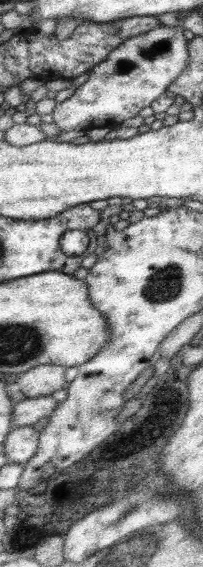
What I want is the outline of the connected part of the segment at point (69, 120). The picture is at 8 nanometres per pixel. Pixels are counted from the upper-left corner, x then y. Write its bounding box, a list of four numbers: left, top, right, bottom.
[50,24,187,131]

